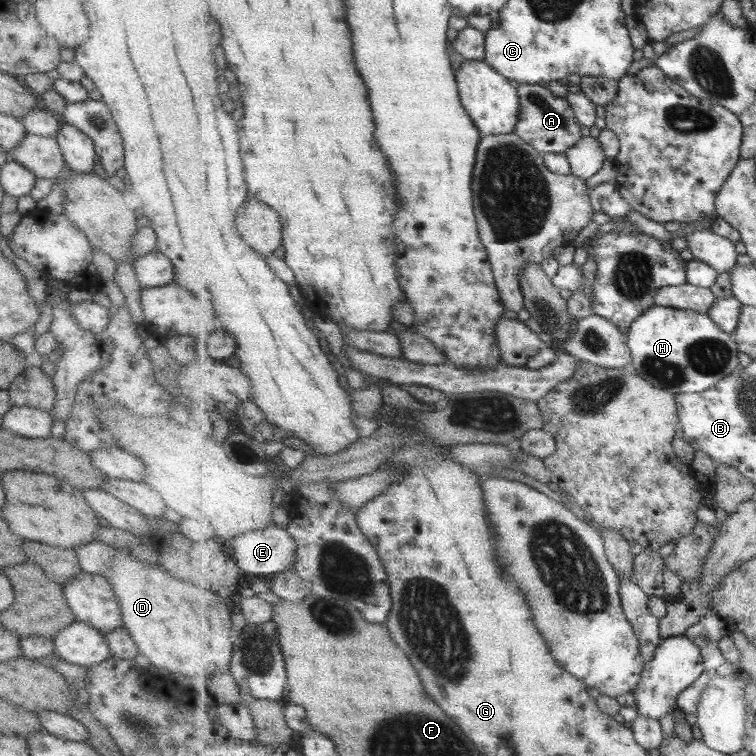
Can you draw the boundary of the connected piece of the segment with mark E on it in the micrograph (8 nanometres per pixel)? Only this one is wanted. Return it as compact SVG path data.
M269 526L232 538L226 547L243 573L256 577L286 571L296 563L296 542L289 531Z

